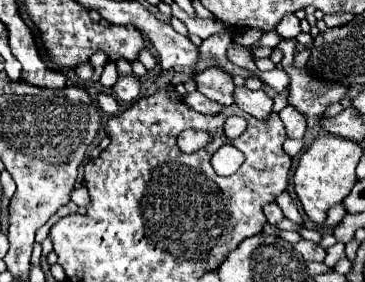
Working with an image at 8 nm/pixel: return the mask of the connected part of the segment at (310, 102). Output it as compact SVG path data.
M290 38L290 41L282 41L278 47L284 51L282 67L290 75L290 97L288 103L294 105L300 113L308 117L320 117L326 109L326 105L340 101L346 93L348 87L342 83L324 83L324 79L312 79L308 75L308 69L294 67L290 63L289 50L295 50L297 44L296 38Z

